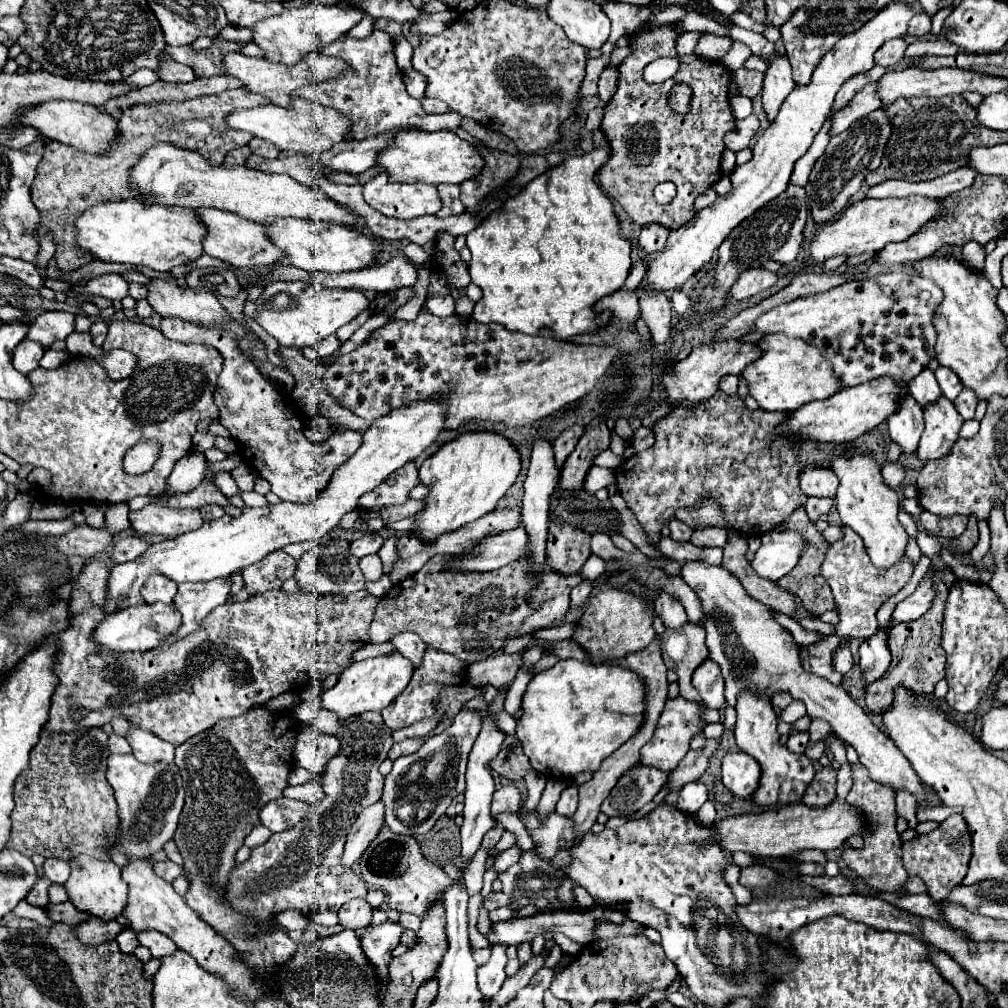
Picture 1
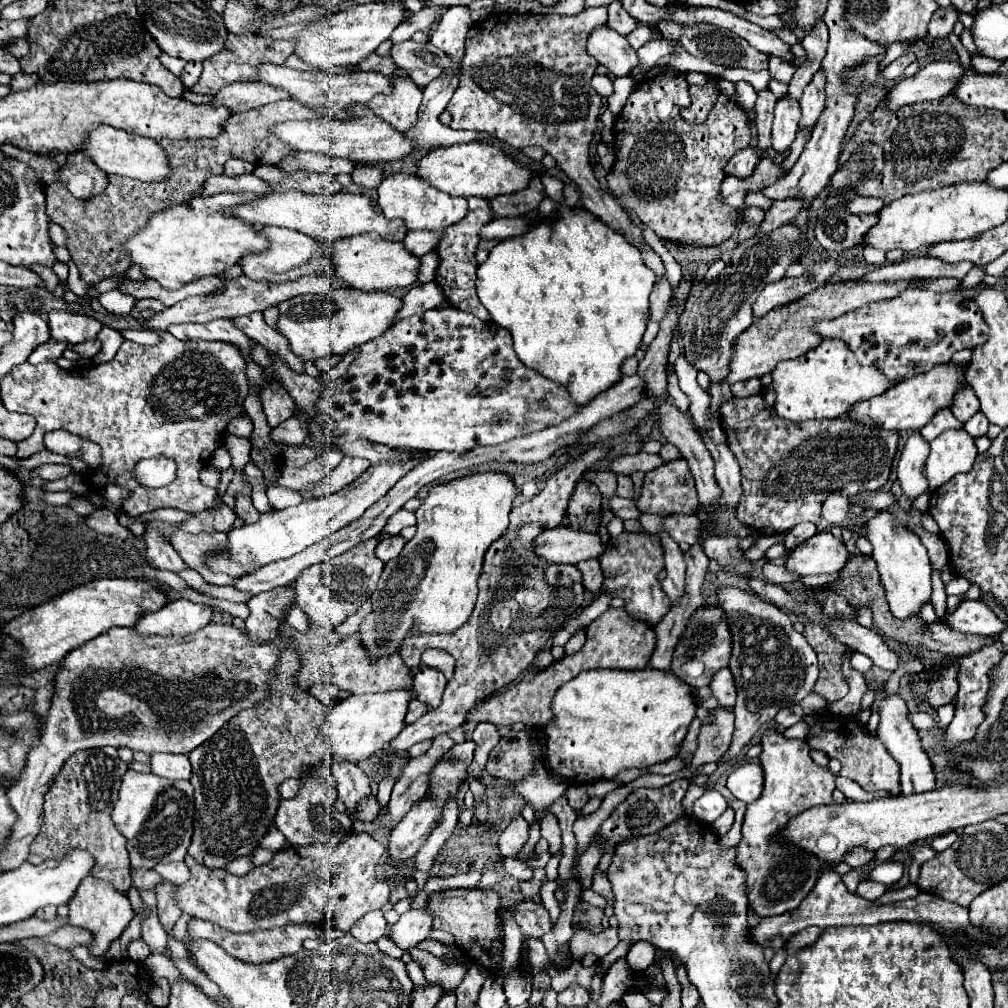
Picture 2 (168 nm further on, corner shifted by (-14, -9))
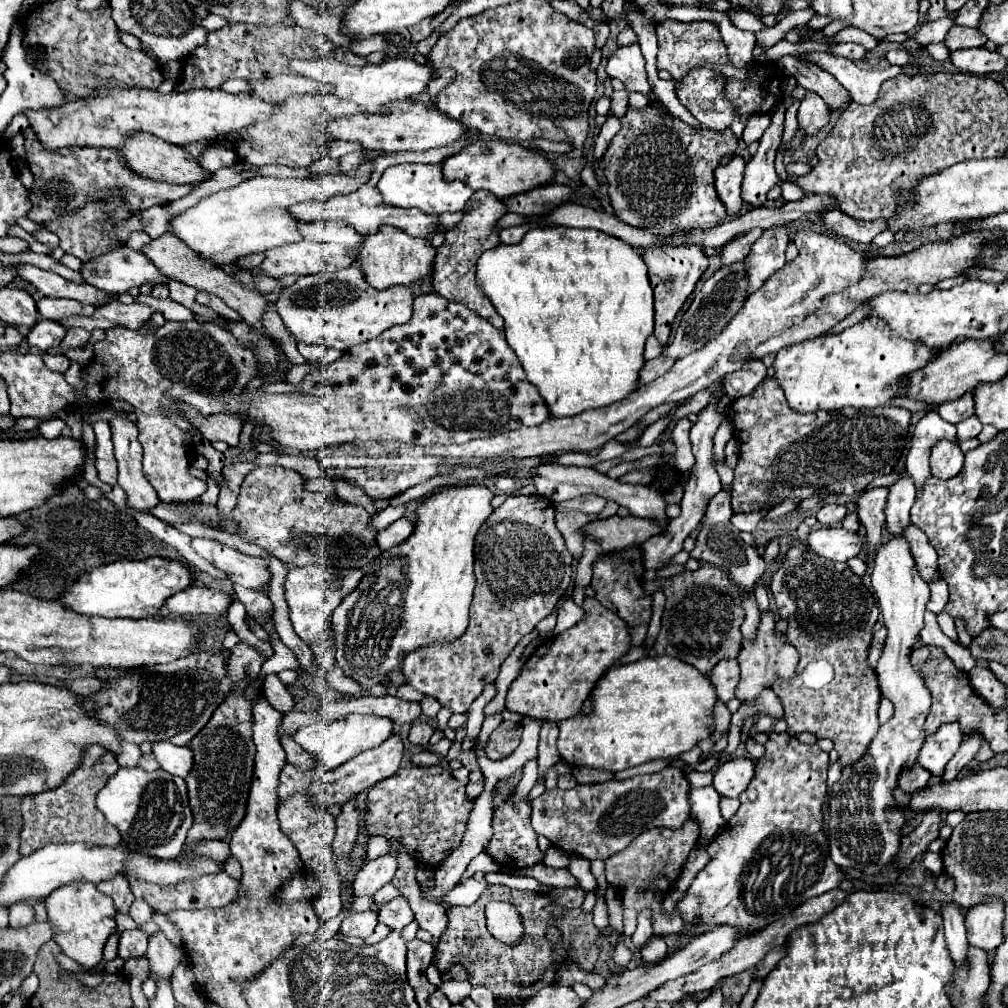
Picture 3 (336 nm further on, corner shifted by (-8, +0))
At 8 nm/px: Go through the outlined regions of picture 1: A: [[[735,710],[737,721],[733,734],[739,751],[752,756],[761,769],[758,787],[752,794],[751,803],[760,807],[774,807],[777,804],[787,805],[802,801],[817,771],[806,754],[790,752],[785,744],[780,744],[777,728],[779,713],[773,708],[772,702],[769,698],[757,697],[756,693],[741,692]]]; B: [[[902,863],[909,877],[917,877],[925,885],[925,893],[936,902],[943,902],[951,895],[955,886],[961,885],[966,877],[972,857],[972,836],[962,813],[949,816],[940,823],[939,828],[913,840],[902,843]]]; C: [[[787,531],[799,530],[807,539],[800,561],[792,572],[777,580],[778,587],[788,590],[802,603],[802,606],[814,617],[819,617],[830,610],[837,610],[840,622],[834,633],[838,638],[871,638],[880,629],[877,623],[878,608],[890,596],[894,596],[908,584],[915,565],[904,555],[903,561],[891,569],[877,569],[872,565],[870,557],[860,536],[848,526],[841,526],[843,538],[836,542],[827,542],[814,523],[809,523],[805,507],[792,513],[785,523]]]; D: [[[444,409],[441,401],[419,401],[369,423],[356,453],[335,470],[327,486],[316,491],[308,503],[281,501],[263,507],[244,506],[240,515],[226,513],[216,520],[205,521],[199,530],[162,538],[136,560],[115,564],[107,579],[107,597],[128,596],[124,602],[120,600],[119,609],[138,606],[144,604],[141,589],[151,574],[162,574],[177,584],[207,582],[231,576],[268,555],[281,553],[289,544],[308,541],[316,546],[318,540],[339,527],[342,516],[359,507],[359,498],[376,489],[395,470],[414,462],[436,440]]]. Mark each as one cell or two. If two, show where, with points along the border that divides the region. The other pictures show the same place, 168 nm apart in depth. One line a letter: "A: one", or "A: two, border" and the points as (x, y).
A: one
B: one
C: two, border (831, 543), (821, 563), (820, 573), (831, 589), (837, 609)
D: one

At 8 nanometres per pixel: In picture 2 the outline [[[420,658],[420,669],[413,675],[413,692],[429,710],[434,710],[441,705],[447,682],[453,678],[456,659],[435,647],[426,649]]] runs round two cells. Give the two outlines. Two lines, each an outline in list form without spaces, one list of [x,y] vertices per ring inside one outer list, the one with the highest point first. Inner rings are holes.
[[[435,647],[428,648],[423,652],[420,658],[420,664],[440,669],[440,671],[444,673],[447,682],[452,680],[456,659],[454,659],[454,657],[452,657],[447,651]]]
[[[419,664],[418,672],[413,675],[413,692],[429,710],[434,710],[443,701],[447,679],[440,669]]]

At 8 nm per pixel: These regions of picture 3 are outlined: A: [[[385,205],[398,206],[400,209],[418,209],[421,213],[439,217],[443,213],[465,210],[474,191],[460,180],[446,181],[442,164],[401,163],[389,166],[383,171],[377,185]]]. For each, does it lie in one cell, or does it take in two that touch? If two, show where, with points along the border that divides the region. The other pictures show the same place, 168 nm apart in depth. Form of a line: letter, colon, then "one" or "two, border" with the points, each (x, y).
A: one

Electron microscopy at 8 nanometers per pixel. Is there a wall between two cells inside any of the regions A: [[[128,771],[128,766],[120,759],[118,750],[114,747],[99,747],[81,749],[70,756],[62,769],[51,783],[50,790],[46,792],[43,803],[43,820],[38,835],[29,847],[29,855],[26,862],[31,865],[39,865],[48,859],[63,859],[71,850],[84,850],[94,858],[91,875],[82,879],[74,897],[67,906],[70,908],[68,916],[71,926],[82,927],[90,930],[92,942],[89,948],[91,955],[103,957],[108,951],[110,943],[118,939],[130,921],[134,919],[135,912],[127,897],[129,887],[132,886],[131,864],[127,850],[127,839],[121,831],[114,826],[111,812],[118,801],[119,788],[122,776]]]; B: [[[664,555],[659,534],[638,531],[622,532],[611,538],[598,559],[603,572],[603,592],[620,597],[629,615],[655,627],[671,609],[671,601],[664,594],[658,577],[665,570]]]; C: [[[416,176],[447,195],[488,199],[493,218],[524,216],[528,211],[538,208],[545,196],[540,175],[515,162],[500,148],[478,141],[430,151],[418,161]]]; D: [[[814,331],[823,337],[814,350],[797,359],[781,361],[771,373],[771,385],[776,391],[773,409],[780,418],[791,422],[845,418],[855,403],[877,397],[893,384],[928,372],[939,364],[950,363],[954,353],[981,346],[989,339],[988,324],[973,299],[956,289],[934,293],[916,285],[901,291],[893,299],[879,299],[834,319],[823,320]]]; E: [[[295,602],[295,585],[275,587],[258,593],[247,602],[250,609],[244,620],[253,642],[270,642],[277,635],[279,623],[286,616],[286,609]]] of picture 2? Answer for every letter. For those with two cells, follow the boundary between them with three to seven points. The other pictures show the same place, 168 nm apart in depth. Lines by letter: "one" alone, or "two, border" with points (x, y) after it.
A: two, border (91, 875), (103, 878), (126, 894)
B: one
C: two, border (534, 173), (522, 188), (513, 192), (498, 194), (488, 199)
D: two, border (823, 339), (840, 339), (859, 362), (863, 365), (875, 367), (893, 383)
E: one

